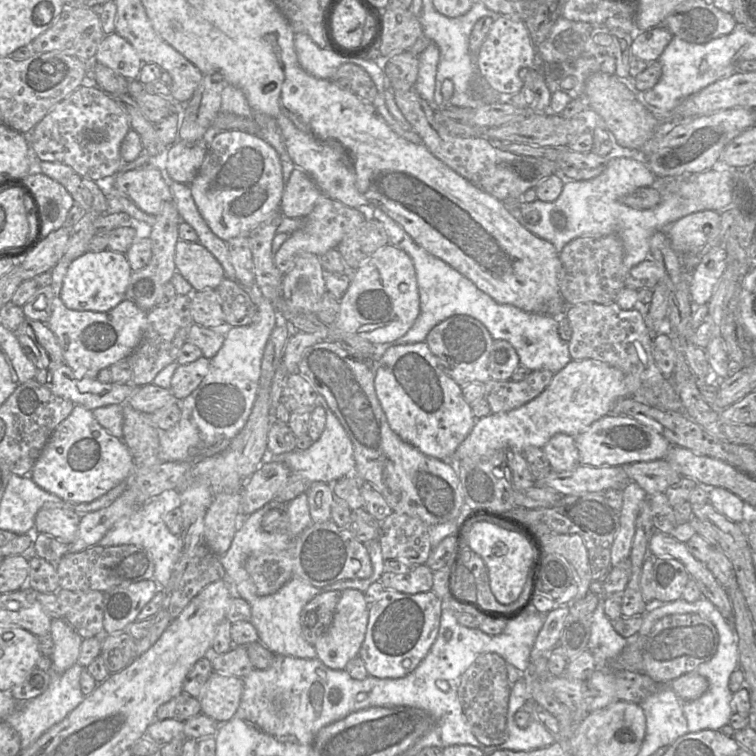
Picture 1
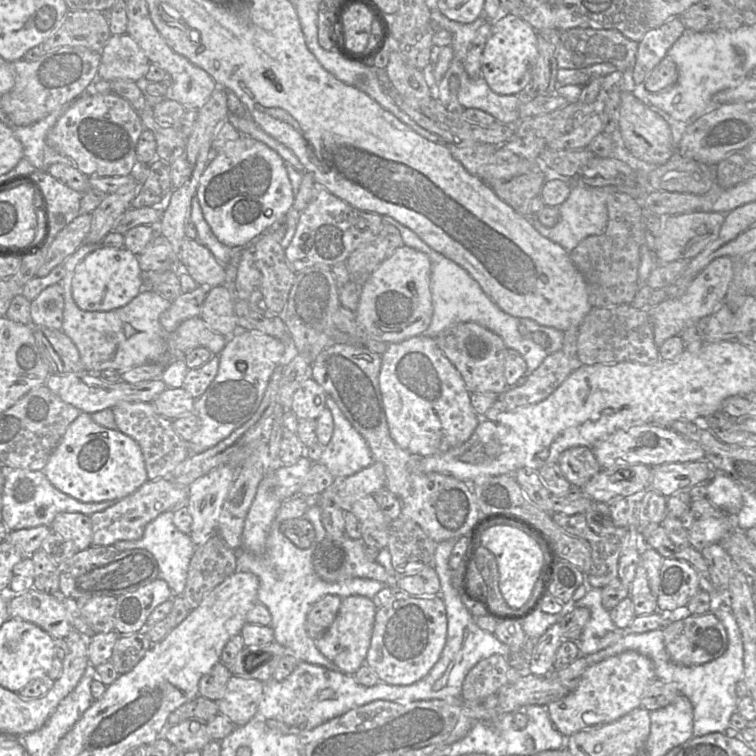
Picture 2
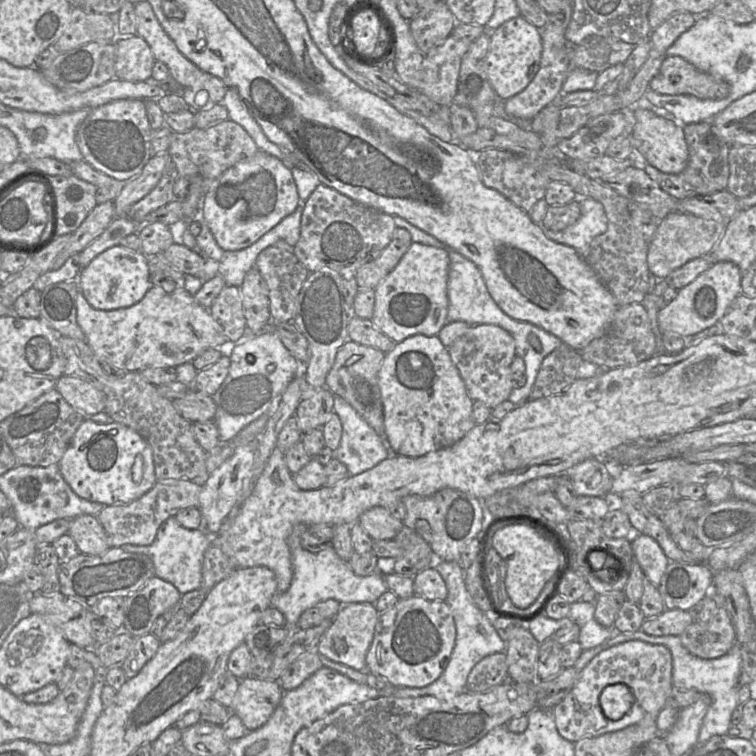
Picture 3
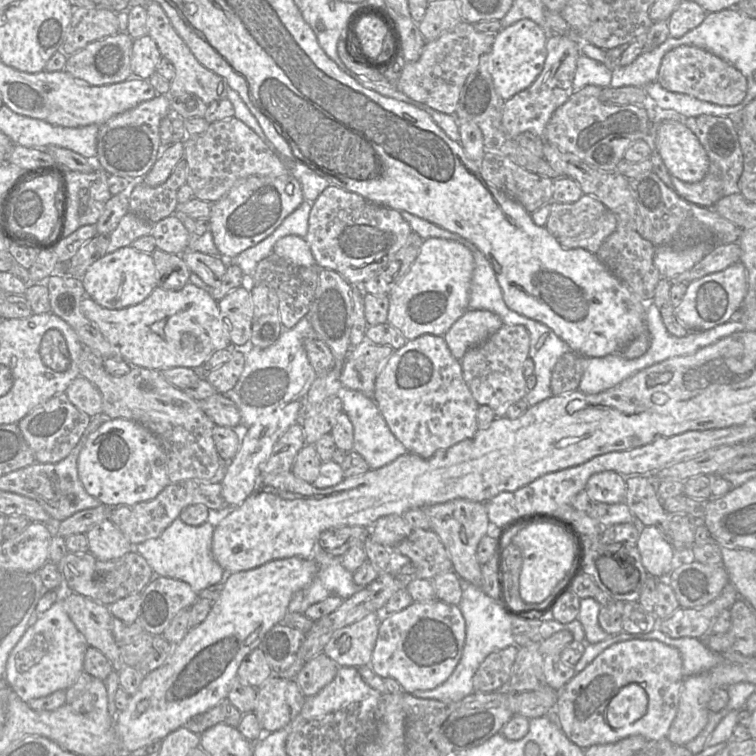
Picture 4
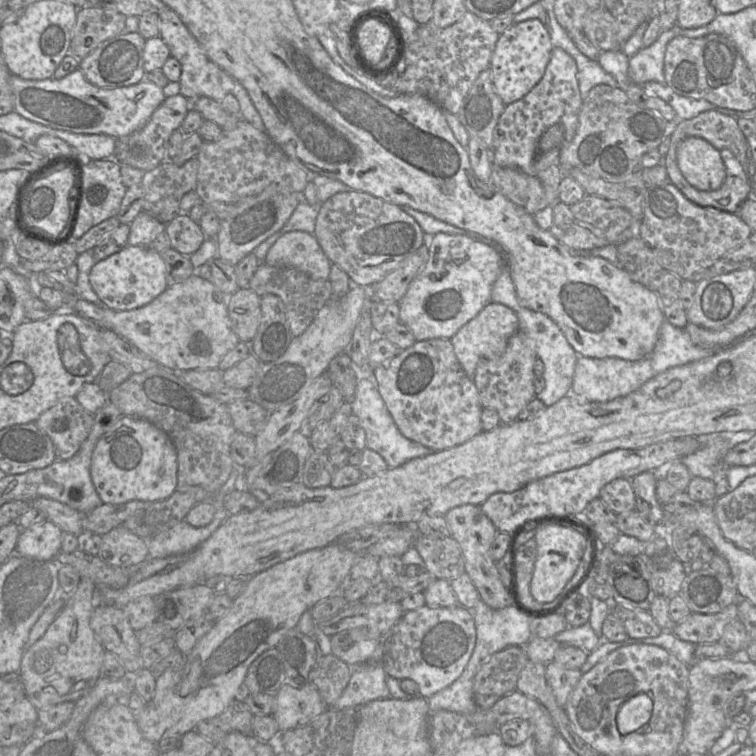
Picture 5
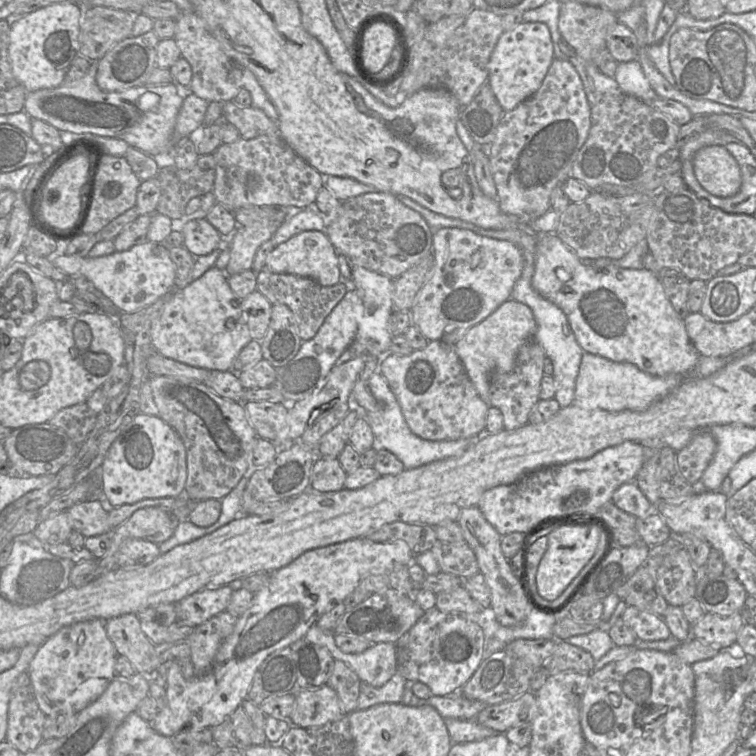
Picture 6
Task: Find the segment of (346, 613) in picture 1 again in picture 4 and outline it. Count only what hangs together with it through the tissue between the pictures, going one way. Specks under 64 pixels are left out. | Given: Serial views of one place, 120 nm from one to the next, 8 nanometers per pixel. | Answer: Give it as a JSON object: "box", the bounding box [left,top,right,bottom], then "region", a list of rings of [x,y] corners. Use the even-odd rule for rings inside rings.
{"box":[323,612,380,667],"region":[[[371,612],[361,620],[336,630],[323,653],[339,667],[369,666],[380,622],[380,614]]]}

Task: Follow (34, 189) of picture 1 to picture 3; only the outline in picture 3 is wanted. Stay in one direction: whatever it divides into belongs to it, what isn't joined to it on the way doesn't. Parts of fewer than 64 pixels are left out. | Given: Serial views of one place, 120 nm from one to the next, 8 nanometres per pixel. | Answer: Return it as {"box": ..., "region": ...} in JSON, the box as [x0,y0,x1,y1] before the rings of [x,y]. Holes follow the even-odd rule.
{"box":[40,173,97,239],"region":[[[40,173],[53,198],[55,239],[72,234],[97,206],[97,187],[75,175],[65,177]]]}

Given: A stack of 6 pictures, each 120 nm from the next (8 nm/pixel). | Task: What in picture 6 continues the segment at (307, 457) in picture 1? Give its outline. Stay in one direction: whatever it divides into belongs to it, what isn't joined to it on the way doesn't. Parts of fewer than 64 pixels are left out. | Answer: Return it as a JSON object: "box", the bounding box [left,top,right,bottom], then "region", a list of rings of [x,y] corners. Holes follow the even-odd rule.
{"box":[356,372,479,469],"region":[[[375,372],[367,381],[368,387],[373,396],[383,405],[383,409],[377,412],[368,412],[360,405],[356,407],[358,418],[363,418],[371,427],[376,439],[376,443],[372,448],[379,450],[387,450],[393,453],[404,465],[406,469],[417,468],[434,461],[444,460],[453,457],[462,456],[479,437],[464,438],[458,440],[430,441],[416,436],[409,429],[400,405],[390,389],[384,376]]]}

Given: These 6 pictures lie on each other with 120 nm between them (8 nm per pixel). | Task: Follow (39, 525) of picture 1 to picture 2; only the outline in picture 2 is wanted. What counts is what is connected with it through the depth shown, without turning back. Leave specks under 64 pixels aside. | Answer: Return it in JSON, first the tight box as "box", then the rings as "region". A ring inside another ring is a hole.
{"box":[52,513,92,550],"region":[[[59,513],[52,521],[53,533],[71,541],[77,550],[92,546],[92,525],[90,517],[83,513]]]}

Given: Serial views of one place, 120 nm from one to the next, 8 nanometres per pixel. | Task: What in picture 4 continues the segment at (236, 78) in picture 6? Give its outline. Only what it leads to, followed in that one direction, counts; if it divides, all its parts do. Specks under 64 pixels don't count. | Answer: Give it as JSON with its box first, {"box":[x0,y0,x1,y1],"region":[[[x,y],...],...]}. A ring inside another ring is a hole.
{"box":[147,1,230,104],"region":[[[151,1],[147,6],[147,27],[148,35],[155,41],[163,58],[168,59],[174,66],[175,76],[171,80],[169,93],[172,97],[181,95],[196,95],[205,104],[227,98],[230,89],[227,81],[218,74],[205,68],[193,55],[184,40],[174,29],[170,19],[163,8],[156,2]]]}

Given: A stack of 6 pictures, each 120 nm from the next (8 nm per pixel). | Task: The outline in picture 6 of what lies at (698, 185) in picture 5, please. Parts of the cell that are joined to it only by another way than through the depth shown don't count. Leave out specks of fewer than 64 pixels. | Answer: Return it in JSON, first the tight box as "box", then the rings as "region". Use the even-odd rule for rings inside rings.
{"box":[693,145,741,197],"region":[[[711,145],[698,150],[693,169],[702,188],[716,197],[732,197],[741,188],[740,167],[724,146]]]}

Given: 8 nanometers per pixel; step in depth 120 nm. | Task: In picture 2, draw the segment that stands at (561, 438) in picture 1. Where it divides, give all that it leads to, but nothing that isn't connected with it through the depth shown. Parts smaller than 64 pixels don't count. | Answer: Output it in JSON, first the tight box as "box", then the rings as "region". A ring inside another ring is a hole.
{"box":[557,446,602,489],"region":[[[583,446],[565,450],[557,463],[565,478],[577,489],[581,489],[602,469],[592,449]]]}

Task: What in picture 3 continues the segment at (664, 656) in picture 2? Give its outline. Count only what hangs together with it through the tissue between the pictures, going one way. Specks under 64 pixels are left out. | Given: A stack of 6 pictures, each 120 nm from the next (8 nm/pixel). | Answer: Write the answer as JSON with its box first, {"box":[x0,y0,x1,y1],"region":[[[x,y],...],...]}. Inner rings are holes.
{"box":[574,632,743,744],"region":[[[615,632],[615,634],[601,645],[584,650],[576,661],[574,667],[581,672],[587,664],[602,651],[632,640],[639,640],[650,644],[666,646],[672,655],[672,683],[674,688],[696,690],[707,694],[711,698],[711,705],[703,719],[697,744],[704,744],[712,736],[726,735],[731,726],[731,716],[740,706],[738,704],[738,691],[742,673],[743,650],[737,643],[724,656],[715,659],[702,659],[689,653],[681,643],[679,636],[665,635],[652,636],[642,632]]]}

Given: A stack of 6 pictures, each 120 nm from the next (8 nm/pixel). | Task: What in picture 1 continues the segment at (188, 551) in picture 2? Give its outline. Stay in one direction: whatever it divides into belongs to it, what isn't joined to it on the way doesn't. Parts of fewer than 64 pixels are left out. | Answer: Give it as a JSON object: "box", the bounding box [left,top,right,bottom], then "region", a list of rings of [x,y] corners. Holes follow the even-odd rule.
{"box":[99,491,182,594],"region":[[[165,491],[160,495],[148,500],[140,508],[138,508],[128,518],[120,520],[113,528],[111,528],[99,541],[100,546],[118,546],[118,545],[136,545],[144,548],[150,553],[154,562],[154,581],[162,585],[159,590],[166,594],[166,587],[179,560],[182,550],[182,539],[180,535],[174,535],[170,532],[165,524],[164,516],[167,513],[164,506],[164,496],[168,492]]]}

